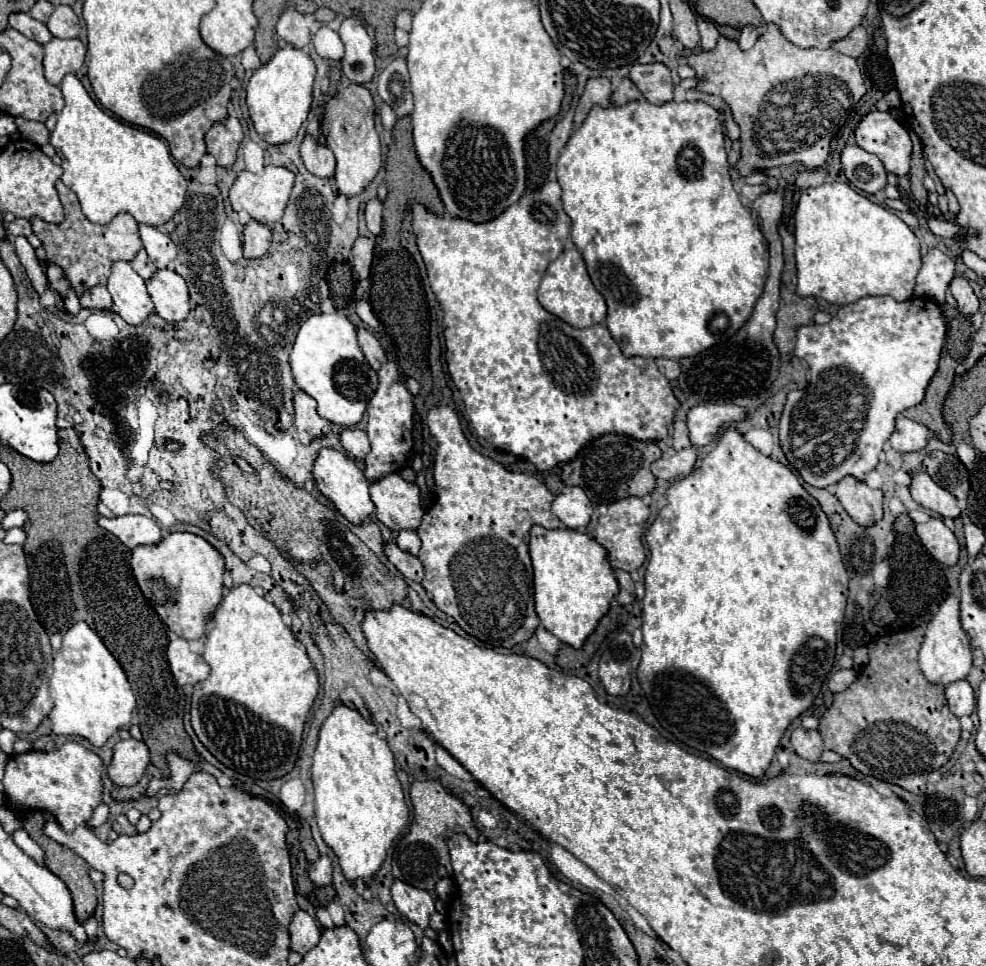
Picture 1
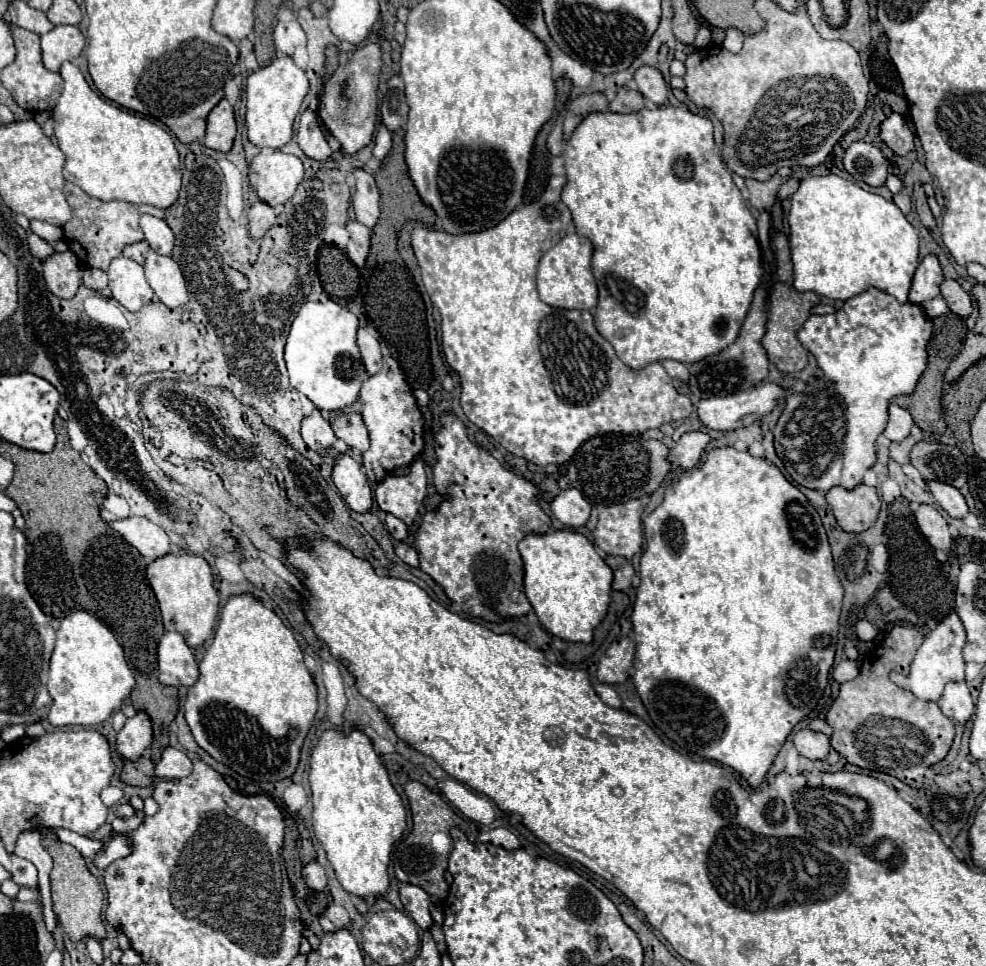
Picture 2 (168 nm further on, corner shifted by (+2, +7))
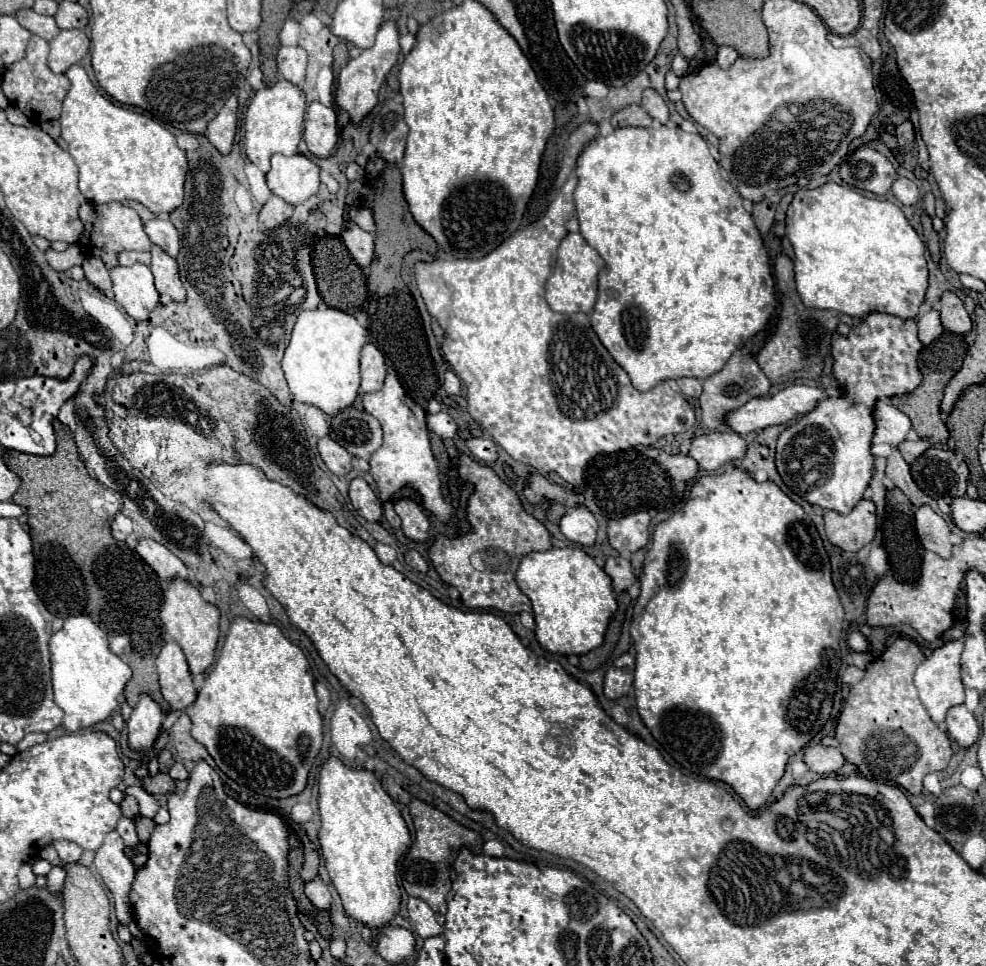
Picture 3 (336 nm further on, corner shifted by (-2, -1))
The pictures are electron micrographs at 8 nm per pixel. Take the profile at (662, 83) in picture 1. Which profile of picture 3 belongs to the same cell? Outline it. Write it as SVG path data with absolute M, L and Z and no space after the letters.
M645 89L643 91L643 103L641 103L643 107L645 107L645 111L653 117L653 119L657 119L659 123L667 123L669 121L669 109L667 109L667 103L665 103L665 99L655 91L655 89Z

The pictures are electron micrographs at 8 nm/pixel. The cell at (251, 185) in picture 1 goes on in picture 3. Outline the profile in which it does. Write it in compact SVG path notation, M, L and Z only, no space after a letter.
M273 155L271 157L271 169L267 171L267 185L273 191L273 195L281 197L289 205L297 205L305 199L309 199L319 189L319 167L311 163L305 155Z

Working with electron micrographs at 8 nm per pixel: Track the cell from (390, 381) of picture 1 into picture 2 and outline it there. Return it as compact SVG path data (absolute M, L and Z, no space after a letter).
M385 351L383 355L381 371L377 375L371 375L363 383L359 399L363 405L361 415L371 435L371 447L367 453L363 453L363 467L367 471L369 481L379 483L393 469L411 465L415 457L423 451L423 417L411 387L407 385L397 361L389 355L389 351Z

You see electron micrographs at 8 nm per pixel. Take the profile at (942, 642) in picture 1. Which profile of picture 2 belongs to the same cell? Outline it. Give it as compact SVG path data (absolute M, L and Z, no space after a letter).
M951 613L945 617L923 641L923 645L917 649L911 669L907 675L899 677L899 687L909 689L915 697L925 701L939 701L943 695L943 687L951 681L963 681L965 677L965 661L961 655L961 649L965 645L965 629L957 613Z

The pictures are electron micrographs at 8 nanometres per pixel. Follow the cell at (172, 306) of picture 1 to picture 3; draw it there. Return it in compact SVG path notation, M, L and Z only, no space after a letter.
M155 247L151 249L151 271L155 277L155 287L161 295L171 297L171 301L179 301L183 303L185 297L185 287L179 279L179 271L177 271L177 263L175 259L171 259L163 249Z

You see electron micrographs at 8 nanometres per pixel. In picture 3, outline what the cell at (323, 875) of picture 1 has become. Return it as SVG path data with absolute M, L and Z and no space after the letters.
M319 877L309 881L305 885L305 895L307 899L317 907L317 909L329 909L331 903L331 891L327 887L327 883L323 883Z

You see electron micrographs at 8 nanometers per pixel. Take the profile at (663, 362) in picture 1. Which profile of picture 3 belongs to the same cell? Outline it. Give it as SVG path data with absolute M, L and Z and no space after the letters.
M681 377L681 379L677 379L677 385L679 385L681 393L687 397L699 397L701 395L701 381L699 379Z

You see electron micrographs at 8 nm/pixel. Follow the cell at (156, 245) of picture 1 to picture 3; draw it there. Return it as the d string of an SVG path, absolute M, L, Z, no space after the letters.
M157 217L145 223L145 233L151 239L151 243L155 243L157 247L161 247L169 257L177 257L179 253L179 237L177 237L177 229L173 227L173 223L165 217Z

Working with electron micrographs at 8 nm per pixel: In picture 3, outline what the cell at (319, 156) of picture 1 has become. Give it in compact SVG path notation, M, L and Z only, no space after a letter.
M311 103L305 117L305 143L315 157L327 159L337 143L337 113L333 107Z

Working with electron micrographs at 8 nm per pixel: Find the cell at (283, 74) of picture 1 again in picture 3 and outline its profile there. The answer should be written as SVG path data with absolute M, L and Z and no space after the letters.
M283 79L271 87L255 91L245 115L245 153L247 157L267 173L269 159L275 153L297 153L301 141L299 131L303 131L305 117L305 93L295 83Z

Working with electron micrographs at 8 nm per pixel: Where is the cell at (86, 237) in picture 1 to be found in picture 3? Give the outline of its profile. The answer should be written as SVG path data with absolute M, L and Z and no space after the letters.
M87 201L79 207L79 219L85 225L85 231L79 237L81 249L89 249L87 255L99 257L107 265L107 269L115 267L117 255L121 251L149 251L151 249L151 241L143 231L143 223L137 215L137 211L131 207L125 207L121 203L107 203L107 205L99 207L99 205L93 205Z

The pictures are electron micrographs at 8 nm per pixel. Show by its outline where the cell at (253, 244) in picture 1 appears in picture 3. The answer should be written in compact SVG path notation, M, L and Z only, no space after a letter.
M271 195L269 201L261 207L259 211L259 223L263 225L265 231L271 231L275 227L279 227L283 221L287 221L293 213L293 207L283 203L283 199Z

